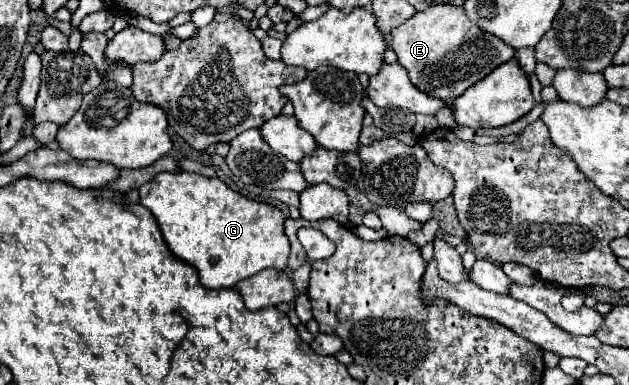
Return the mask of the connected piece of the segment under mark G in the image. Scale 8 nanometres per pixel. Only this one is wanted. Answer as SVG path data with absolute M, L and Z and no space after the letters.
M164 172L140 188L140 204L154 214L164 234L164 240L168 248L174 252L174 256L192 264L200 274L200 282L206 288L234 288L240 280L254 276L260 270L284 270L288 264L290 244L284 234L282 210L266 202L254 202L240 196L238 192L230 190L220 178L206 178L192 172Z

